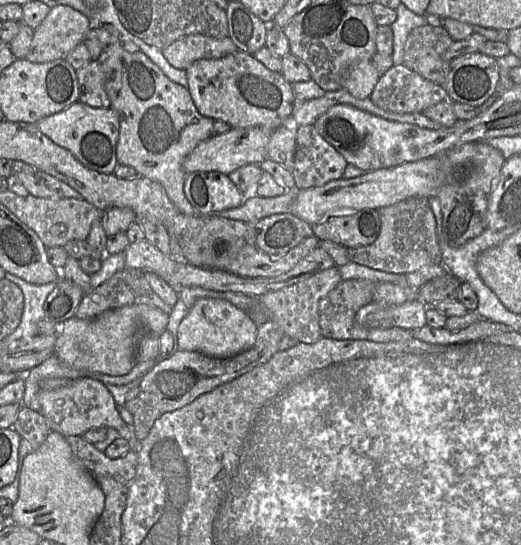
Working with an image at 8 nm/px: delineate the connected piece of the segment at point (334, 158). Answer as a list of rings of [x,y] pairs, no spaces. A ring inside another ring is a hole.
[[[303,125],[296,128],[296,149],[294,166],[291,171],[296,188],[305,190],[321,187],[326,183],[343,177],[348,165],[345,158],[317,132],[314,125]]]

